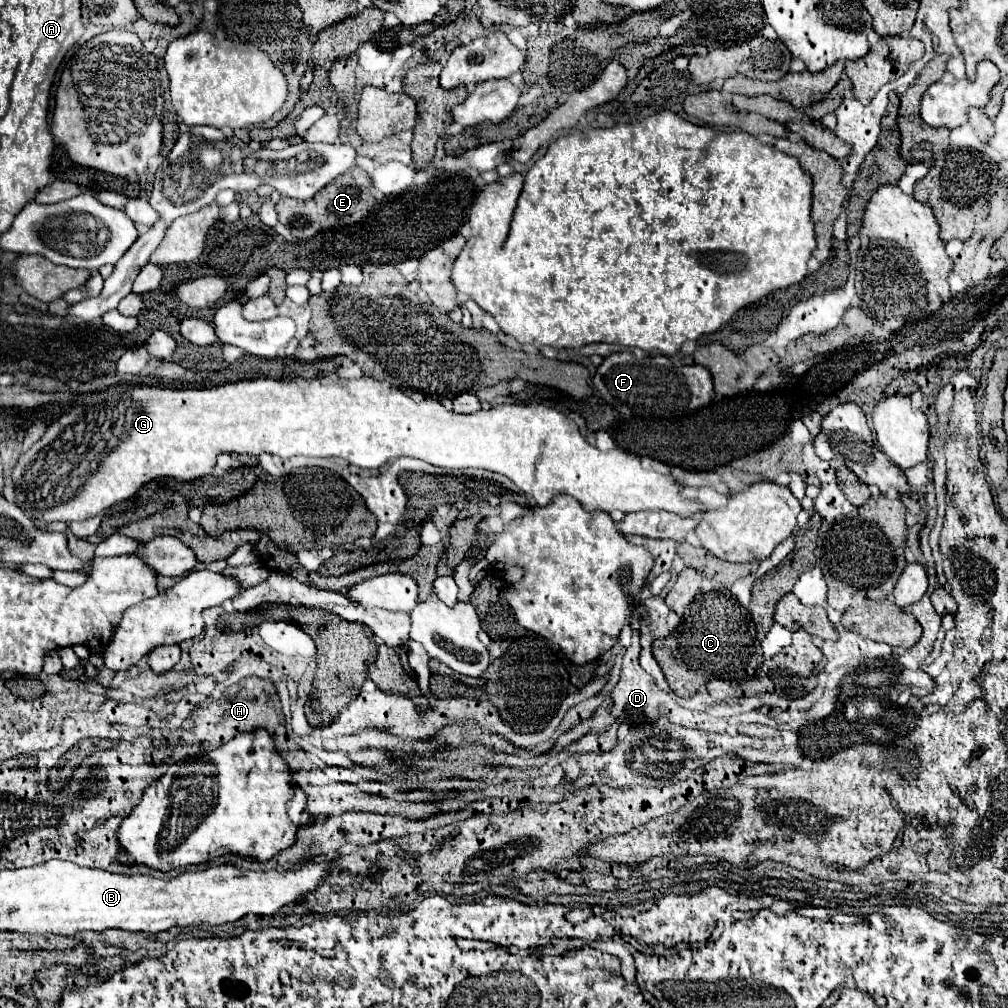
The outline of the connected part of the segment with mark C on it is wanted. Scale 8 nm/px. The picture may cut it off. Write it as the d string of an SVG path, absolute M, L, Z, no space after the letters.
M723 588L699 592L691 606L687 606L681 624L673 630L673 634L653 642L653 656L663 668L671 690L681 698L691 698L701 684L707 684L715 678L743 682L751 678L763 660L751 612L747 612L747 608L741 606L727 588L725 594Z

